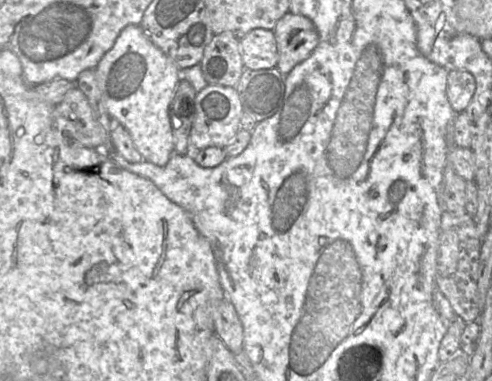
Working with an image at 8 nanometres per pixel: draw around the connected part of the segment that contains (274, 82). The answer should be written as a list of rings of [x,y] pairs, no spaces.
[[[277,67],[263,70],[244,69],[234,87],[239,95],[243,112],[251,115],[258,123],[273,116],[281,107],[285,94],[285,76]]]

